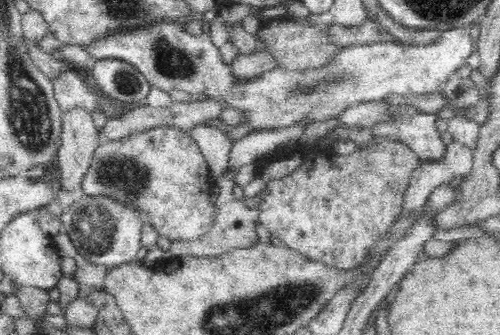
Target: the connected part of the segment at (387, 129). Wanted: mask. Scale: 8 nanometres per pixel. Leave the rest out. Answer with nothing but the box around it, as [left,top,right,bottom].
[370,107,449,164]

